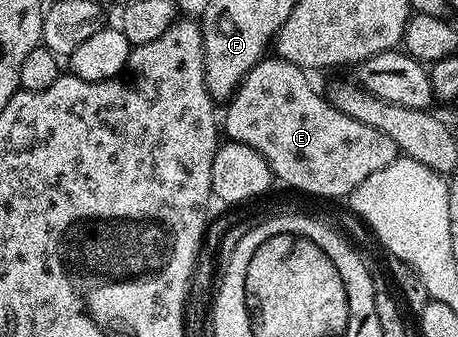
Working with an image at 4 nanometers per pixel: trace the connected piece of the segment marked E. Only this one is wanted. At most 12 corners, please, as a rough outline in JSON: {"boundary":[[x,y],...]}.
{"boundary":[[277,56],[224,106],[224,134],[279,183],[345,199],[400,157]]}

